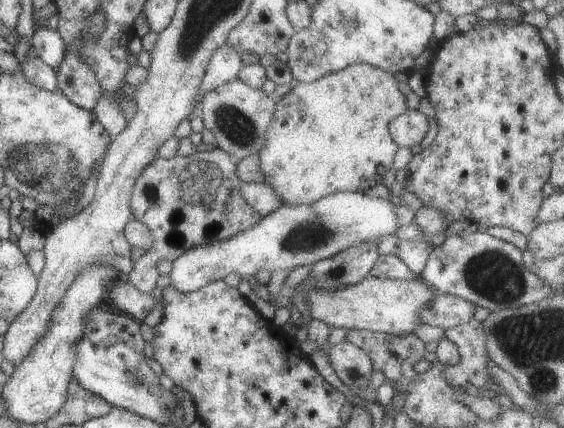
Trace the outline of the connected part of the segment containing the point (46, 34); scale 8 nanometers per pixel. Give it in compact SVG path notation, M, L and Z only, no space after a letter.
M38 25L35 28L33 36L33 46L46 65L54 70L63 61L67 44L64 42L63 34L60 34L59 28L55 30L44 25Z

